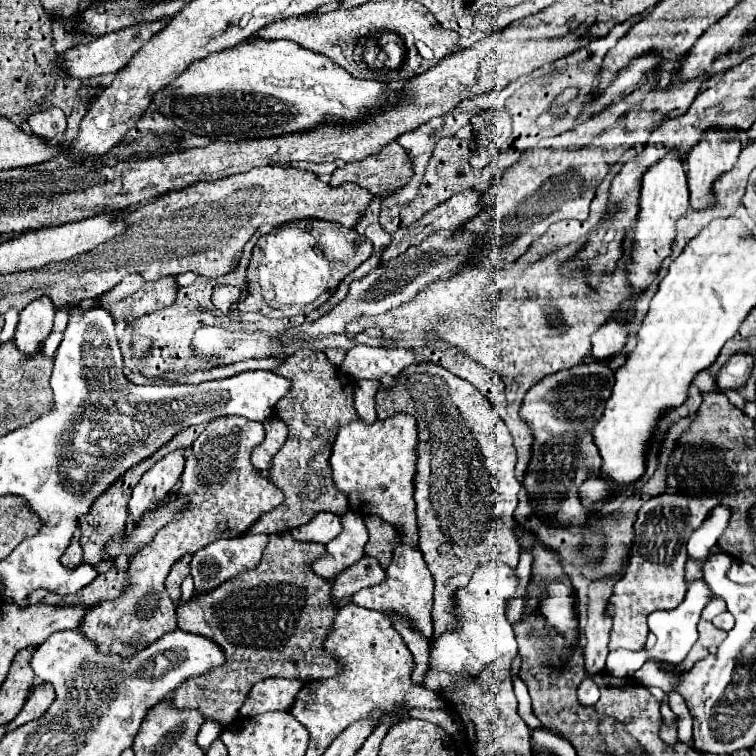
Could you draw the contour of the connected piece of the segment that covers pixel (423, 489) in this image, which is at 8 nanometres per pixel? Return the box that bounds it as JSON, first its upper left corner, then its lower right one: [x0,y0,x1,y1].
[377,362,521,640]

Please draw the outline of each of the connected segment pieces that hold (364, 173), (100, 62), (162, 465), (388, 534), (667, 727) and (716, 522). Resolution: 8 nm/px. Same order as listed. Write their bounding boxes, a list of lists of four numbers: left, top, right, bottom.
[[329,142,413,198],[61,22,165,78],[127,450,185,526],[363,516,401,570],[659,718,677,744],[687,504,731,560]]

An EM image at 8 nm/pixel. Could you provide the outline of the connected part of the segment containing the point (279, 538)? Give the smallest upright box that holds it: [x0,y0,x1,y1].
[173,532,341,724]

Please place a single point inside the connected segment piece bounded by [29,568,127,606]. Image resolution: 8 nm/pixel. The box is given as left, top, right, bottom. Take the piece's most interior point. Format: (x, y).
(109, 584)

